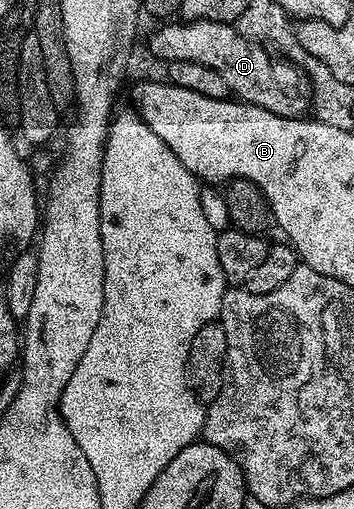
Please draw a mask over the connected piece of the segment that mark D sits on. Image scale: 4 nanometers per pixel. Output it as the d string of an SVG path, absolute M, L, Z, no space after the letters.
M200 18L170 20L159 26L162 27L150 38L152 57L166 58L167 63L204 64L204 68L220 72L227 91L235 99L251 102L253 106L264 108L276 116L306 118L311 113L314 87L305 70L281 56L275 56L262 43L253 42L238 31L237 25Z

